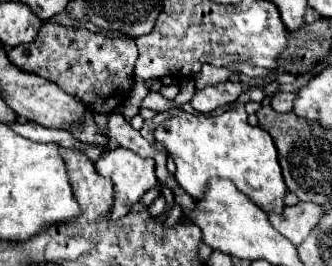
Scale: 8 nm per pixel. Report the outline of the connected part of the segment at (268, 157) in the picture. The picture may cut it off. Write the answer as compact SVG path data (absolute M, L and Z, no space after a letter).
M251 90L243 93L233 104L233 108L223 114L205 116L205 114L177 112L175 116L167 118L163 124L155 128L155 140L163 144L163 148L177 166L175 172L177 184L195 200L203 196L207 180L219 176L219 178L231 178L231 182L247 198L251 198L251 202L257 204L263 212L277 214L283 210L283 196L287 192L287 186L283 184L275 144L265 130L247 124L245 104L256 100L261 102L263 99L264 94L259 90Z

